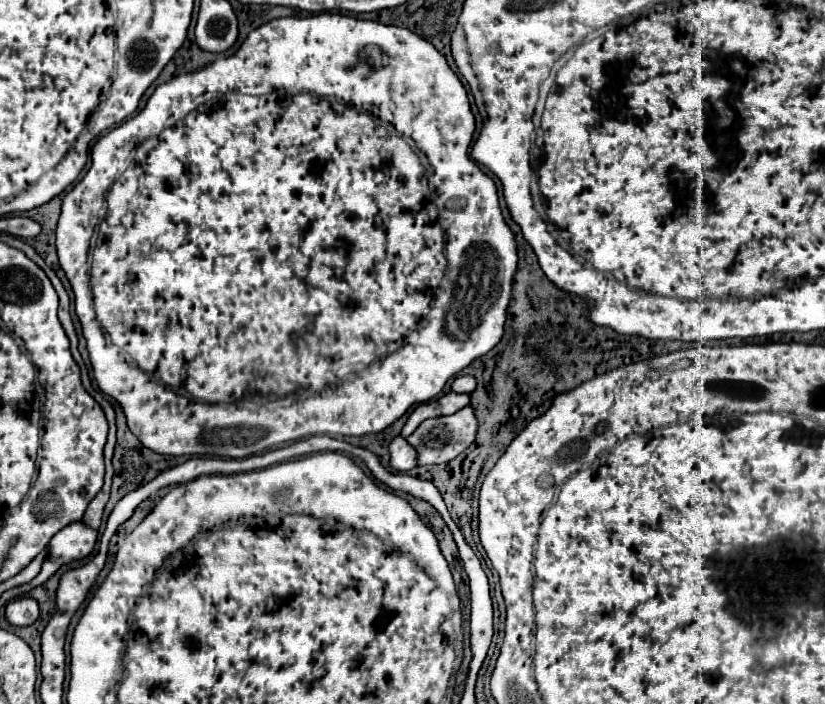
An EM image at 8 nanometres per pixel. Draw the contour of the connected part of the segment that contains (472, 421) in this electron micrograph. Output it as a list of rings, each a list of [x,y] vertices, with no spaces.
[[[471,405],[463,407],[461,411],[447,415],[447,417],[435,417],[435,419],[427,419],[423,421],[417,431],[413,431],[407,441],[417,449],[419,453],[419,465],[441,465],[441,463],[449,463],[451,459],[455,459],[459,453],[463,453],[477,435],[477,417]]]

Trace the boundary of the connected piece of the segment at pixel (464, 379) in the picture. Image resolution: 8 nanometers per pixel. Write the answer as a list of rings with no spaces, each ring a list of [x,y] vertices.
[[[461,375],[461,377],[457,377],[457,379],[453,381],[451,391],[455,391],[455,393],[471,393],[471,391],[475,389],[475,385],[477,385],[477,381],[475,381],[473,377]]]

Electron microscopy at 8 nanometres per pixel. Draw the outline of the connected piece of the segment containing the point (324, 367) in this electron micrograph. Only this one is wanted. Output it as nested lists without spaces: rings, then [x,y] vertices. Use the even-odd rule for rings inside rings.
[[[322,12],[322,13],[320,13],[320,14],[318,14],[318,15],[314,15],[314,16],[310,16],[310,17],[283,17],[283,19],[273,19],[273,21],[269,21],[269,23],[265,23],[265,25],[261,25],[261,27],[257,27],[257,29],[253,29],[253,31],[251,31],[251,33],[249,33],[249,35],[247,35],[247,39],[245,39],[245,41],[243,41],[243,45],[241,45],[241,47],[239,47],[239,49],[237,49],[237,51],[235,51],[235,55],[231,55],[231,57],[223,57],[223,59],[217,59],[217,61],[213,61],[213,63],[209,63],[209,65],[205,65],[205,67],[201,67],[201,69],[195,69],[195,71],[191,71],[191,73],[179,73],[179,75],[175,75],[175,77],[173,77],[173,79],[171,79],[171,81],[165,81],[165,83],[161,83],[161,85],[159,85],[159,87],[157,87],[157,89],[155,89],[155,91],[153,91],[153,95],[151,95],[151,97],[149,97],[149,99],[147,99],[147,105],[145,105],[145,109],[141,109],[141,112],[140,112],[140,113],[139,113],[139,114],[137,114],[137,115],[136,115],[136,116],[134,116],[134,117],[132,117],[132,118],[129,118],[129,119],[128,119],[128,121],[127,121],[127,120],[126,120],[126,121],[125,121],[125,122],[123,122],[123,123],[121,123],[121,124],[120,124],[120,125],[118,125],[118,126],[116,126],[116,127],[114,127],[114,128],[113,128],[113,131],[109,131],[109,133],[107,133],[107,135],[103,135],[103,137],[101,137],[101,139],[99,139],[99,141],[97,141],[97,143],[95,143],[95,145],[93,145],[93,149],[91,149],[91,167],[89,167],[89,171],[87,171],[87,175],[85,175],[85,177],[83,177],[83,179],[81,179],[81,181],[79,181],[79,183],[77,183],[77,185],[75,185],[75,187],[73,187],[73,189],[71,189],[71,191],[69,191],[69,193],[67,193],[67,195],[65,195],[65,197],[63,197],[63,209],[61,209],[61,217],[59,217],[59,221],[58,221],[58,223],[57,223],[57,227],[56,227],[56,230],[55,230],[55,235],[56,235],[56,242],[55,242],[55,245],[56,245],[56,250],[57,250],[57,255],[58,255],[58,261],[59,261],[59,265],[61,265],[61,269],[63,269],[63,271],[65,271],[65,275],[66,275],[66,277],[67,277],[67,279],[69,279],[69,283],[71,283],[71,289],[73,289],[73,293],[75,293],[75,313],[77,313],[77,317],[79,317],[79,321],[81,321],[81,327],[83,327],[83,335],[85,335],[85,339],[87,339],[87,349],[89,349],[89,357],[91,357],[91,365],[93,365],[93,375],[95,375],[95,381],[97,381],[97,385],[99,385],[99,389],[101,389],[101,391],[103,391],[103,393],[105,393],[105,395],[109,395],[109,397],[113,397],[113,399],[115,399],[115,401],[117,401],[117,403],[119,403],[119,405],[121,405],[121,409],[123,409],[123,413],[125,413],[125,419],[127,419],[127,425],[129,425],[129,429],[131,429],[131,433],[133,433],[133,435],[135,435],[135,437],[137,437],[137,439],[139,439],[139,441],[141,441],[141,443],[143,443],[143,445],[145,445],[145,447],[149,447],[149,449],[151,449],[151,451],[157,451],[157,453],[163,453],[163,455],[175,455],[175,457],[177,457],[177,455],[215,455],[215,457],[231,457],[231,459],[241,459],[241,457],[249,457],[249,455],[257,455],[257,453],[263,453],[263,451],[267,451],[267,449],[273,449],[273,447],[279,447],[279,445],[285,445],[285,443],[291,443],[291,441],[299,441],[299,439],[305,439],[305,437],[311,437],[311,435],[331,435],[331,437],[349,437],[349,435],[367,435],[367,433],[379,433],[379,431],[383,431],[383,429],[385,429],[385,427],[389,427],[389,425],[391,425],[391,423],[395,423],[395,421],[397,421],[397,419],[399,419],[399,417],[401,417],[401,415],[403,415],[403,413],[405,413],[405,411],[407,411],[407,409],[409,409],[409,407],[411,407],[411,405],[419,405],[419,403],[425,403],[425,401],[429,401],[429,399],[433,399],[433,397],[435,397],[435,395],[439,395],[439,393],[441,393],[441,389],[443,389],[443,387],[445,387],[445,383],[447,383],[447,381],[449,381],[449,379],[451,379],[451,377],[453,377],[453,375],[457,375],[457,373],[459,373],[459,371],[461,371],[461,369],[465,369],[465,367],[467,367],[467,365],[469,365],[469,363],[471,363],[471,361],[473,361],[473,359],[477,359],[477,357],[481,357],[481,355],[485,355],[485,353],[487,353],[487,351],[491,351],[491,349],[493,349],[493,347],[495,347],[495,345],[497,345],[497,343],[499,343],[499,341],[501,341],[501,337],[503,337],[503,325],[505,325],[505,319],[507,319],[507,307],[509,307],[509,301],[511,301],[511,287],[513,287],[513,275],[515,275],[515,271],[517,271],[517,243],[515,243],[515,239],[513,239],[513,233],[511,233],[511,229],[509,229],[509,227],[507,227],[507,223],[505,223],[505,219],[503,219],[503,215],[501,215],[501,207],[499,207],[499,197],[497,197],[497,185],[495,185],[495,181],[493,181],[493,179],[491,179],[491,177],[487,177],[487,175],[485,175],[485,173],[483,173],[483,171],[481,171],[481,169],[479,169],[479,167],[477,167],[477,163],[473,163],[473,159],[471,159],[471,155],[469,155],[469,147],[471,147],[471,141],[473,141],[473,133],[475,133],[475,117],[473,117],[473,113],[471,113],[471,105],[469,105],[469,99],[467,99],[467,91],[465,91],[465,87],[463,87],[463,83],[461,83],[461,81],[459,81],[459,77],[457,77],[457,75],[455,75],[455,73],[453,73],[453,71],[451,71],[451,67],[449,67],[449,65],[447,65],[447,61],[445,61],[445,57],[443,57],[443,55],[441,55],[441,53],[439,53],[439,51],[437,51],[437,49],[435,49],[435,47],[433,47],[433,45],[431,45],[431,43],[429,43],[429,41],[427,41],[427,39],[423,39],[423,37],[419,37],[419,35],[415,35],[415,33],[413,33],[413,31],[409,31],[409,29],[403,29],[403,27],[395,27],[395,25],[383,25],[383,23],[377,23],[377,21],[363,21],[363,19],[360,19],[360,18],[358,18],[358,17],[357,17],[357,16],[355,16],[355,15],[342,15],[342,14],[340,14],[340,13],[334,13],[334,12]],[[208,93],[220,93],[220,95],[217,95],[217,99],[213,99],[213,101],[217,101],[217,103],[205,103],[205,102],[207,102],[207,101],[208,101]],[[381,119],[383,119],[383,121],[389,121],[389,123],[393,123],[393,125],[395,125],[395,129],[397,129],[397,131],[399,131],[399,133],[401,133],[401,135],[403,135],[403,137],[405,137],[405,135],[409,135],[409,139],[413,139],[413,141],[415,141],[415,145],[417,145],[417,147],[419,147],[419,149],[421,149],[421,151],[423,151],[423,153],[425,153],[425,157],[427,157],[427,159],[429,159],[429,163],[431,163],[431,175],[429,175],[429,169],[425,169],[425,167],[423,167],[423,163],[421,163],[421,159],[419,159],[419,155],[417,155],[417,153],[415,153],[415,151],[413,151],[413,149],[411,149],[411,147],[409,147],[409,143],[407,143],[407,141],[405,141],[405,139],[403,139],[403,137],[399,137],[399,135],[387,135],[387,127],[385,127],[385,125],[383,125],[383,121],[381,121]],[[150,137],[153,137],[153,139],[149,139],[149,143],[145,143],[145,147],[137,147],[137,146],[138,146],[138,145],[140,145],[140,144],[141,144],[141,143],[142,143],[142,142],[143,142],[143,141],[144,141],[144,140],[146,140],[146,139],[148,139],[148,138],[150,138]],[[107,191],[109,191],[109,215],[105,215],[105,213],[107,213],[107,201],[105,201],[105,193],[107,193]],[[437,205],[439,205],[439,207],[441,207],[441,209],[443,209],[443,211],[445,211],[445,215],[447,215],[447,259],[449,259],[449,271],[447,271],[447,259],[445,259],[445,253],[443,253],[443,251],[445,251],[445,227],[443,227],[443,213],[441,213],[441,209],[439,209],[439,207],[437,207]],[[99,215],[105,215],[105,219],[103,219],[103,220],[102,220],[102,221],[101,221],[101,222],[100,222],[100,223],[99,223],[99,224],[98,224],[98,225],[97,225],[97,221],[99,221]]]

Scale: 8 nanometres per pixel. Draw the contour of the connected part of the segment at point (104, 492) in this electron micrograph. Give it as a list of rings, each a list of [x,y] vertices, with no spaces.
[[[103,487],[103,489],[95,495],[95,499],[89,503],[89,507],[87,507],[87,511],[85,511],[85,517],[83,517],[83,521],[85,521],[89,527],[99,529],[101,515],[103,515],[103,507],[105,507],[107,499],[109,499],[109,487]]]

